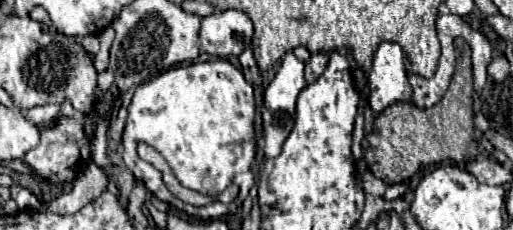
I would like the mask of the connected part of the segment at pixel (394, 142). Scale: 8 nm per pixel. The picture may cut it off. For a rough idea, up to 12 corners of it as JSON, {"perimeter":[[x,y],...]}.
{"perimeter":[[470,46],[438,106],[388,106],[363,159],[384,184],[472,162]]}

